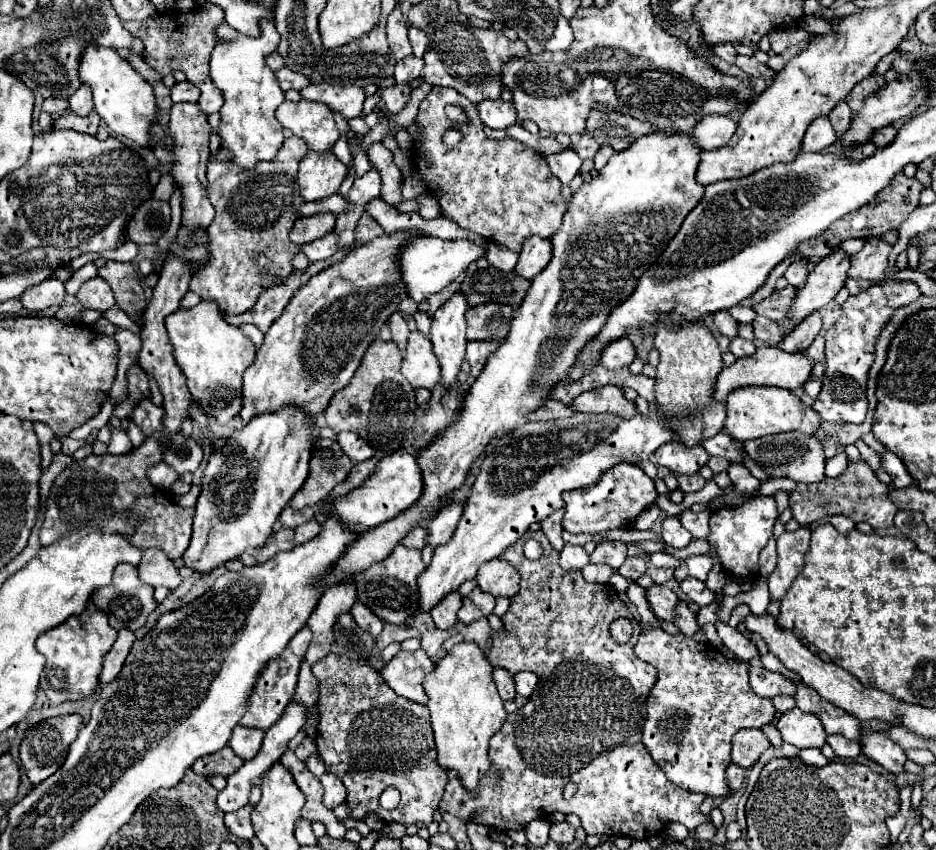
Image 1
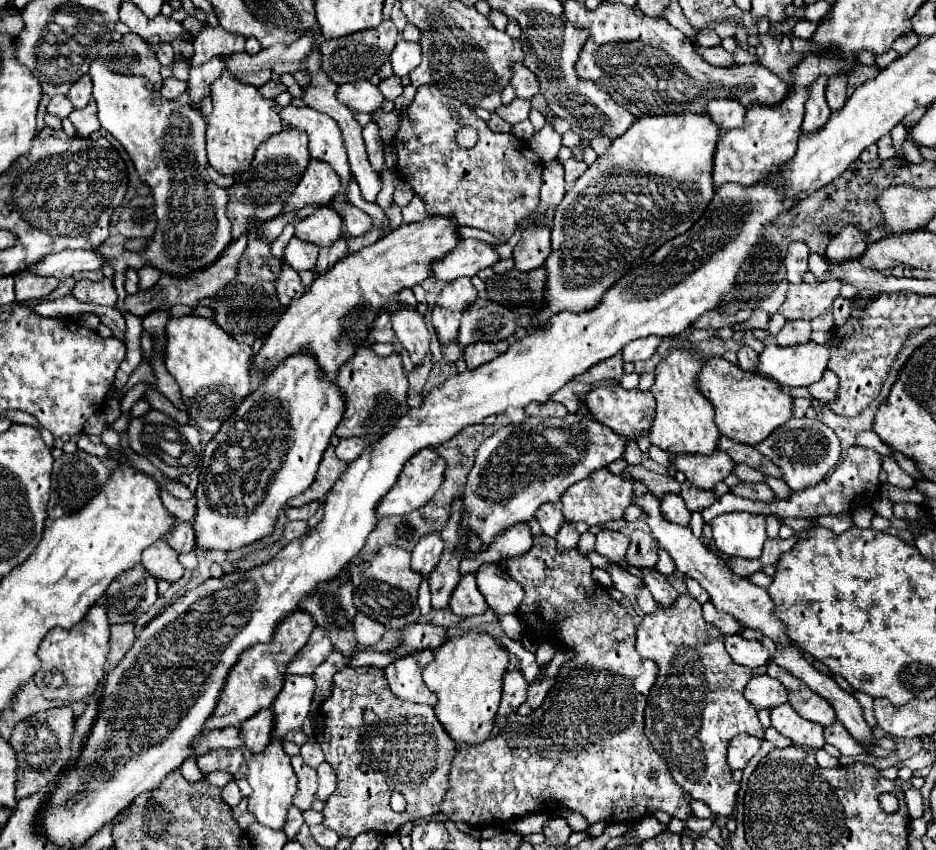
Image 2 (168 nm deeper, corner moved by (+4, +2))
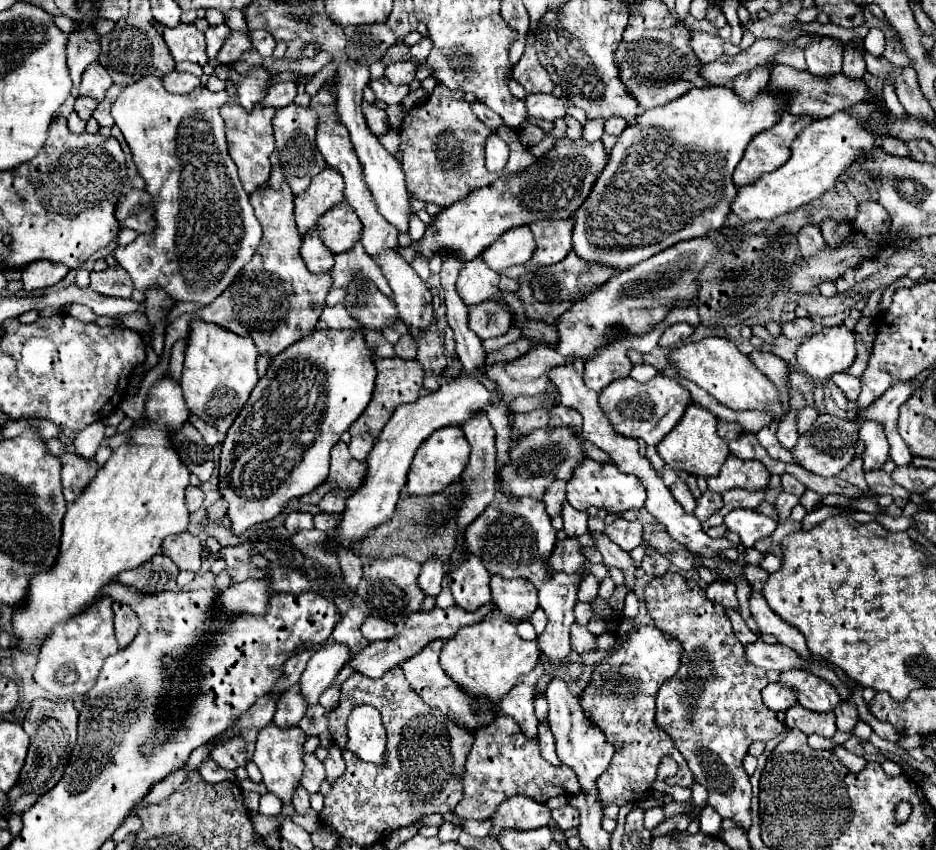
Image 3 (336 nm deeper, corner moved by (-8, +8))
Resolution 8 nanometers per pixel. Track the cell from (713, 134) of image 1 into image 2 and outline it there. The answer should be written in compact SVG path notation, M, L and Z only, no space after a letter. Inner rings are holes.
M712 99L708 103L708 115L712 123L720 127L720 131L730 131L740 127L744 121L746 109L736 99Z

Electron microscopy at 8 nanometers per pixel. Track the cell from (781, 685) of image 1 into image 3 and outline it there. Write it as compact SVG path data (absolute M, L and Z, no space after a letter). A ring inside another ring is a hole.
M768 683L762 691L762 699L764 699L766 707L772 711L786 711L798 703L796 693L778 683Z

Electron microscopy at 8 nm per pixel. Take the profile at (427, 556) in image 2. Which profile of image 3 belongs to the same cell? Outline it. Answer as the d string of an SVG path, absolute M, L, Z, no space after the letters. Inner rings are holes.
M438 559L426 561L426 563L422 565L420 577L418 577L418 583L420 583L422 593L426 593L426 595L430 595L430 597L436 597L436 595L440 593L442 577L444 577L444 563L440 563Z

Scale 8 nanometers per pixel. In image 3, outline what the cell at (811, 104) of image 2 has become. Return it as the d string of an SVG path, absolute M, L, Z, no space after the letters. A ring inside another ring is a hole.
M820 37L812 41L806 49L808 71L818 77L828 77L842 71L842 43L834 37Z

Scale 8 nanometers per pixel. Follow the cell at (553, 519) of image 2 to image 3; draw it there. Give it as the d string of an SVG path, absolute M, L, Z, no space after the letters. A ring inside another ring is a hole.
M554 481L552 485L548 485L548 493L544 493L546 513L550 517L560 515L560 507L564 499L566 499L566 481Z

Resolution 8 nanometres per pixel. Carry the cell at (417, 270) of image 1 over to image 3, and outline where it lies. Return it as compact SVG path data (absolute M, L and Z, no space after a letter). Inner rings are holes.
M528 227L506 231L496 243L492 243L484 253L484 261L492 265L494 271L502 271L504 267L524 265L532 259L536 251L536 241Z

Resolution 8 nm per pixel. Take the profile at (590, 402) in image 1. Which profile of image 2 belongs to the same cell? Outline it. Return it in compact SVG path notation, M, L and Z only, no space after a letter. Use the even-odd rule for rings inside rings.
M620 385L612 387L612 389L592 389L586 393L584 397L584 405L588 407L588 413L600 421L602 425L610 427L612 431L616 431L618 435L622 437L628 437L628 439L636 439L642 431L650 431L652 427L652 421L654 421L654 409L656 409L656 403L654 403L654 397L650 391L642 393L638 389L622 389Z

